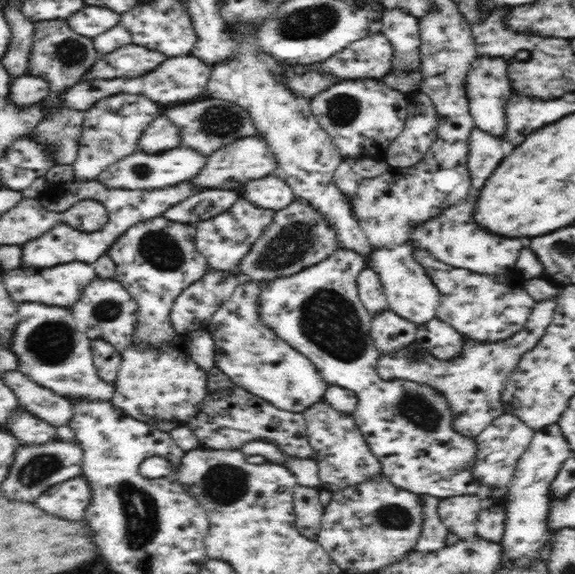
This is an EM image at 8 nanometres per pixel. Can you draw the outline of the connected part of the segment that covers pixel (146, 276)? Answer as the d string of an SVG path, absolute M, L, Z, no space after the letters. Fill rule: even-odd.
M160 216L136 224L110 248L118 274L114 279L126 287L132 299L138 303L135 342L145 350L177 343L178 336L170 324L170 308L180 292L211 270L206 258L196 250L194 236L194 224L182 224Z

